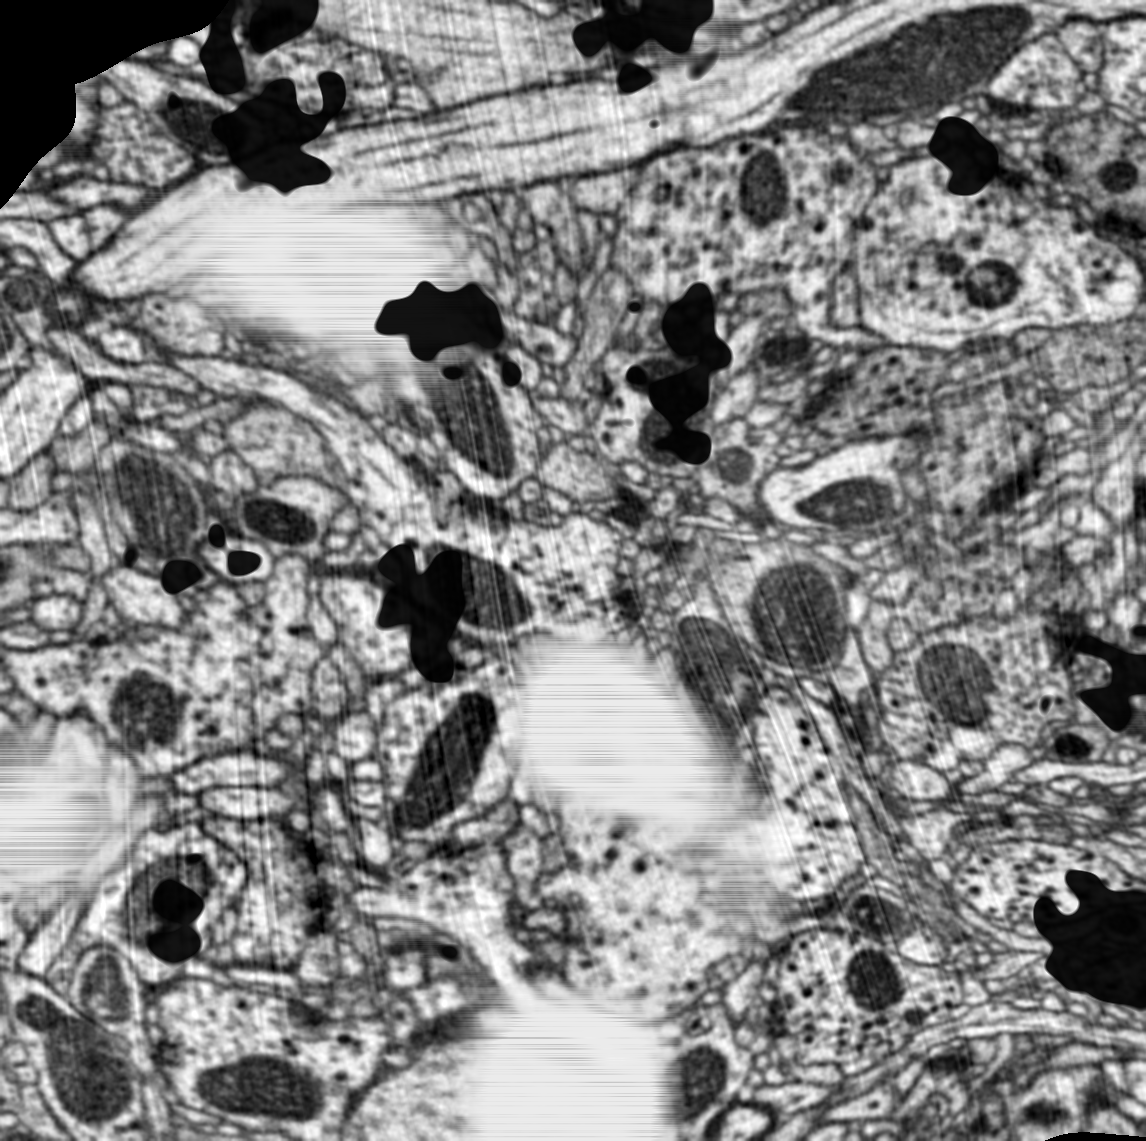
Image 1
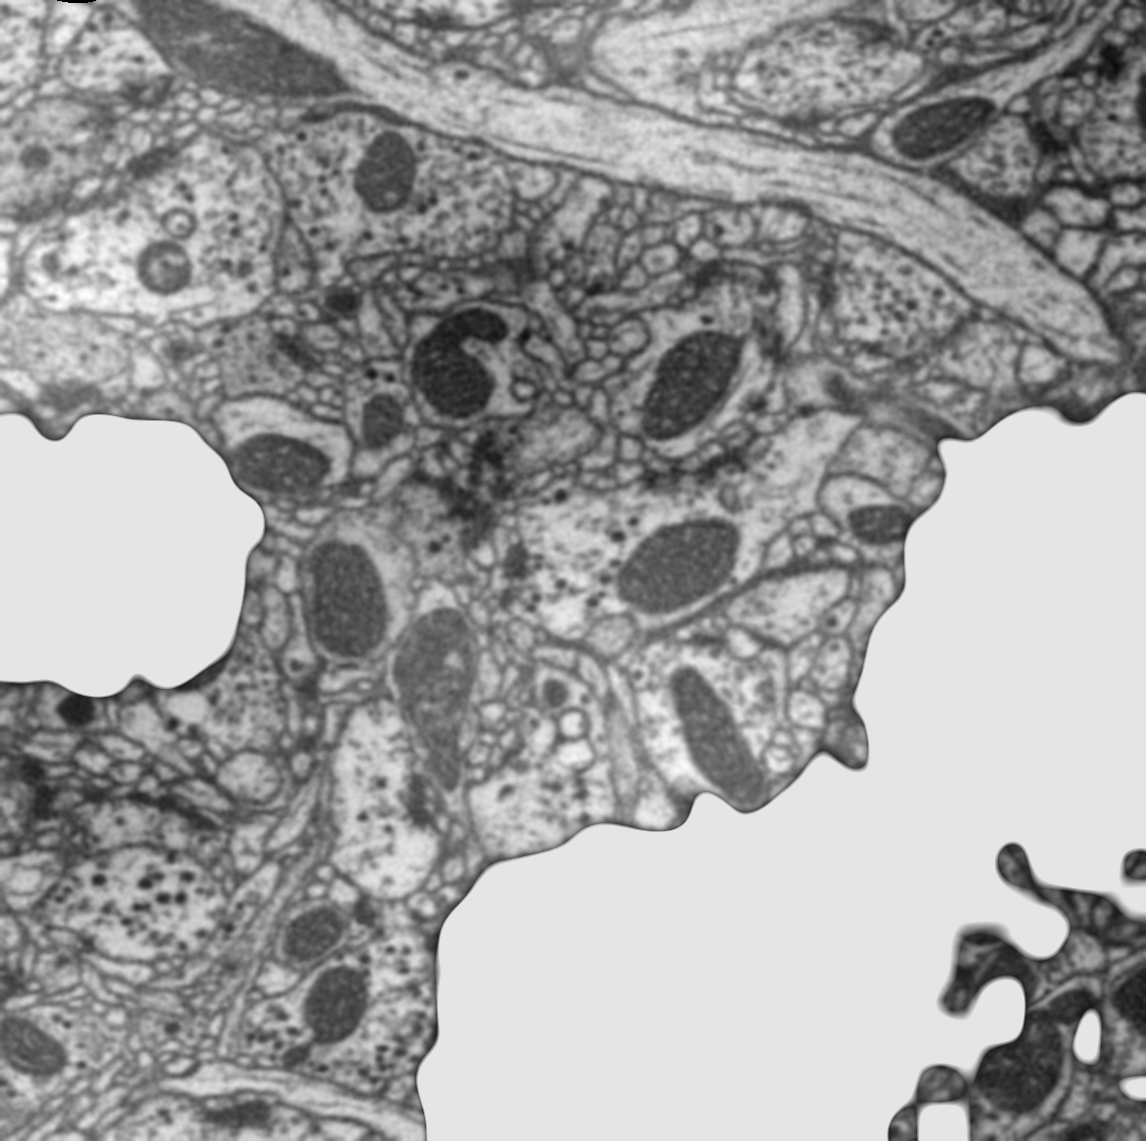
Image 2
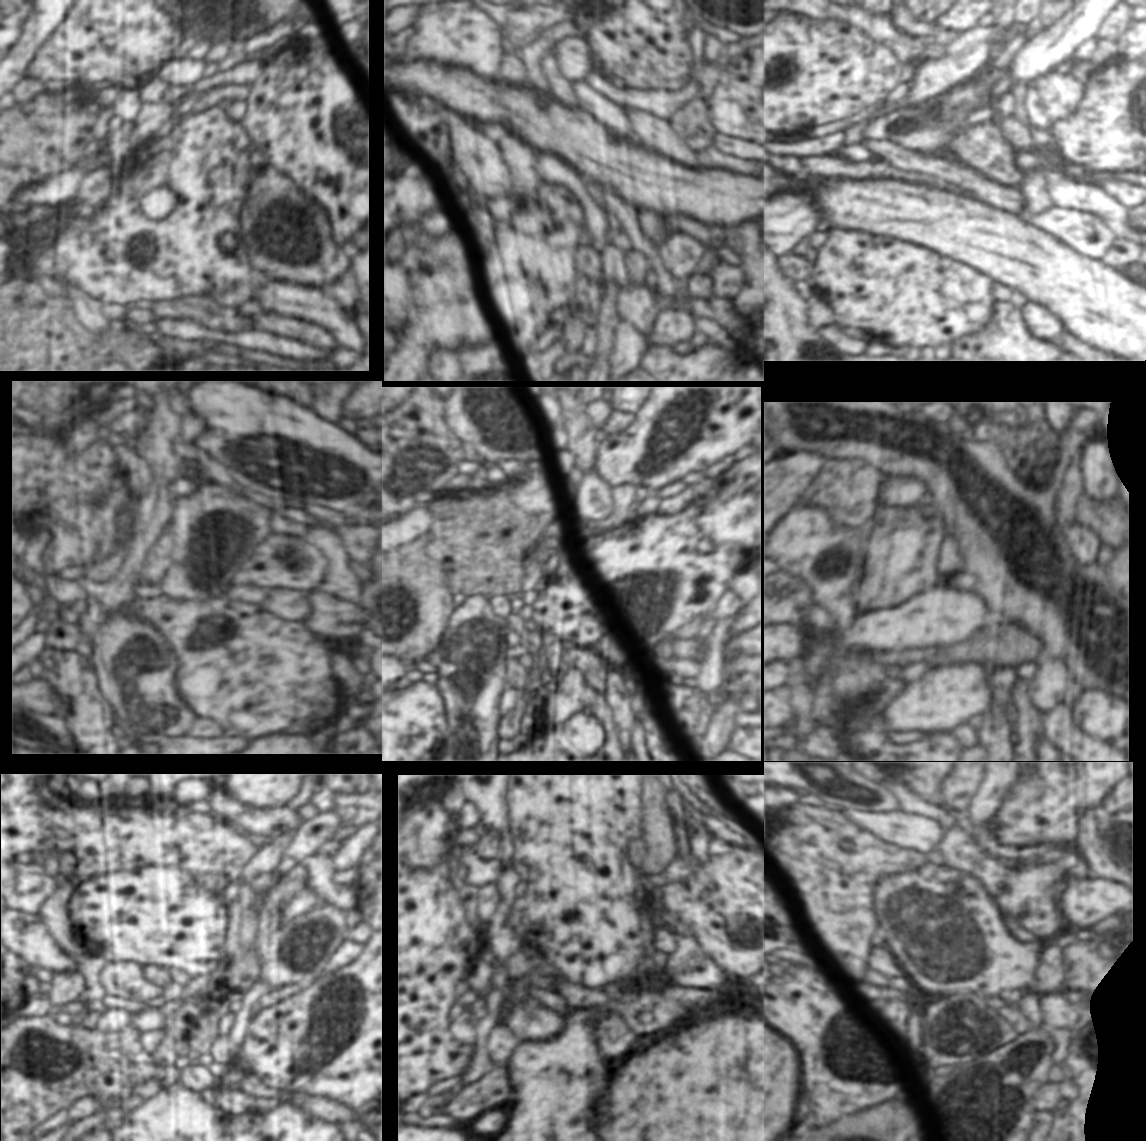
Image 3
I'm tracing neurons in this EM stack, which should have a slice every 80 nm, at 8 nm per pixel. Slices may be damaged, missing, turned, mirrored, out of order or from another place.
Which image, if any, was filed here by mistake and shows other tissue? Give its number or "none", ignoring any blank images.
none

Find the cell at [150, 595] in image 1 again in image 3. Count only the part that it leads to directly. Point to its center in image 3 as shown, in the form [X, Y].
[947, 697]

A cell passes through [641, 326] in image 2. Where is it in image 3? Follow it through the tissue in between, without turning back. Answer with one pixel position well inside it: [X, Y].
[628, 396]

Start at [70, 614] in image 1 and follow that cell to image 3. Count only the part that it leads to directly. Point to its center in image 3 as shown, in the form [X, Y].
[1106, 718]

